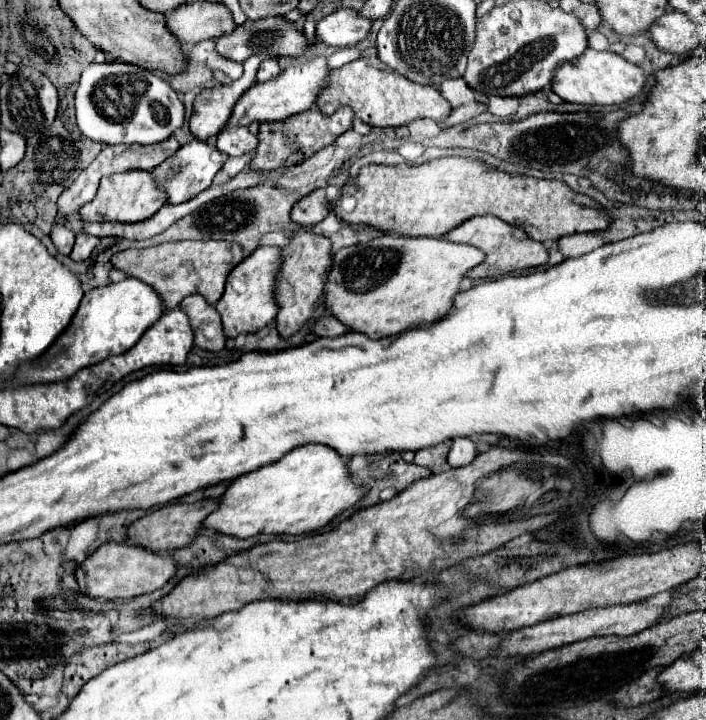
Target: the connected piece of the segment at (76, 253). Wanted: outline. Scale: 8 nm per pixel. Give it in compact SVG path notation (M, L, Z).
M79 233L77 235L77 241L75 241L75 247L73 247L73 251L71 251L69 257L73 261L85 261L85 259L89 259L97 243L99 243L97 237L91 237L87 233Z

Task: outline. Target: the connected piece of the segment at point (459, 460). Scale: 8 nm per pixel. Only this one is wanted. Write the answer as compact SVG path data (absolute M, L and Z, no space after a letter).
M453 439L453 445L449 449L447 463L449 467L463 467L477 457L477 447L471 439Z

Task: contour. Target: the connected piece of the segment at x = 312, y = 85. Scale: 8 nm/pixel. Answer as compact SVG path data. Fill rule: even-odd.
M313 57L313 59L295 59L279 77L273 81L257 83L249 91L243 93L243 97L237 101L233 115L229 119L229 127L233 125L249 125L251 121L263 123L263 121L283 121L299 111L307 111L317 101L319 93L329 85L327 75L331 69L327 67L327 57Z

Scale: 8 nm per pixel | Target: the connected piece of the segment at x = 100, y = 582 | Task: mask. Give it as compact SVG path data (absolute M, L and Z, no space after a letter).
M105 543L91 553L75 571L81 593L95 599L133 599L161 589L177 571L177 563L169 553L155 553L131 543Z

